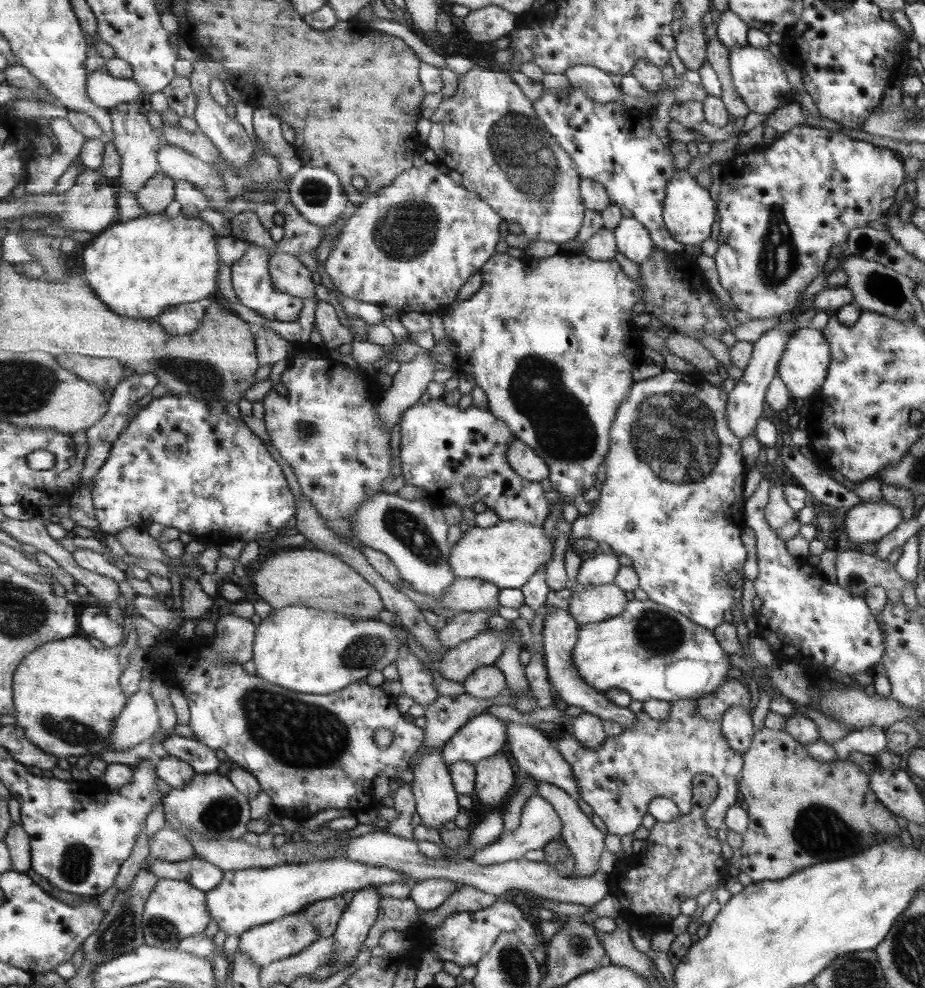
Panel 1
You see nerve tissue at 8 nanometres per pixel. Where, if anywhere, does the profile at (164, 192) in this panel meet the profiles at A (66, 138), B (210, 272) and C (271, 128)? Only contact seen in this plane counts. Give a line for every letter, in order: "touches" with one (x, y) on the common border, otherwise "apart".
A: apart
B: touches (155, 213)
C: apart

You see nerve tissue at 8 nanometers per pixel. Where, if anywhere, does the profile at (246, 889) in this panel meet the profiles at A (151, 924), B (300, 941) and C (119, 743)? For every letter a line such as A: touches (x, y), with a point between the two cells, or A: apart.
A: touches (206, 906)
B: touches (268, 923)
C: apart

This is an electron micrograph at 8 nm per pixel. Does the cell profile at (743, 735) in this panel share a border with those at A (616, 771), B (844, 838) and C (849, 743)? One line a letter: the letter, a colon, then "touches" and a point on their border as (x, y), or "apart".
A: touches (725, 741)
B: touches (749, 744)
C: apart

